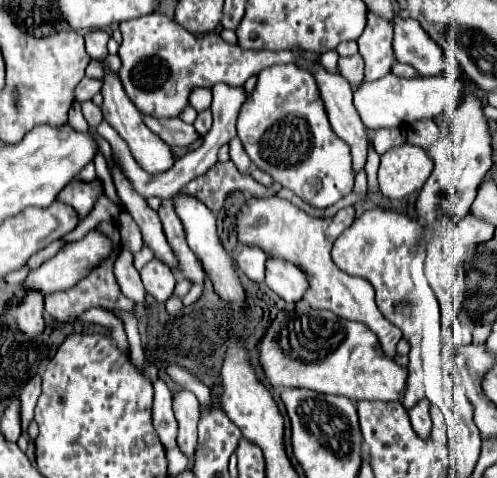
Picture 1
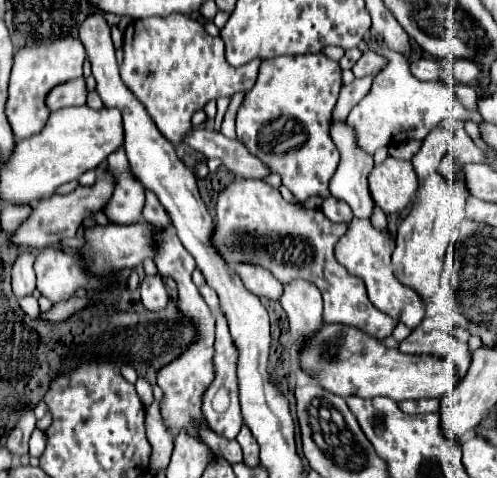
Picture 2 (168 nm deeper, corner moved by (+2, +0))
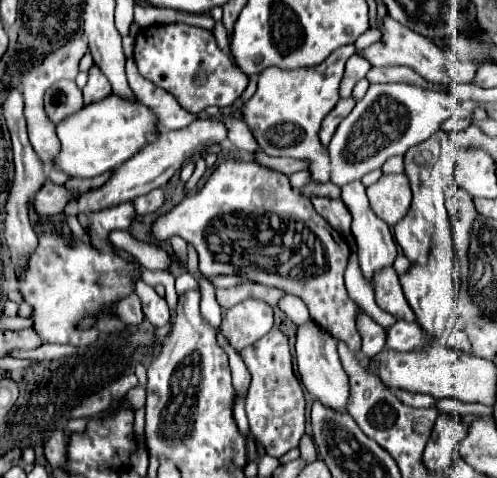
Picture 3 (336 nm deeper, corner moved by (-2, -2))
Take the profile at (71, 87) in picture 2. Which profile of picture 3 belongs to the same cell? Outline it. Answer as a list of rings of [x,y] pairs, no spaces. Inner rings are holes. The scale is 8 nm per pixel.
[[[58,81],[44,95],[44,111],[52,123],[60,123],[68,115],[84,107],[82,91],[74,81]]]

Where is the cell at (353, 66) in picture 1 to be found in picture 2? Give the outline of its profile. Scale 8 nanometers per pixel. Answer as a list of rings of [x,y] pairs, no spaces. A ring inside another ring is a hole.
[[[366,51],[360,57],[360,61],[352,67],[352,73],[356,77],[366,77],[366,75],[370,75],[374,71],[380,71],[384,65],[386,65],[386,57],[380,57],[378,53],[372,53],[372,51]]]

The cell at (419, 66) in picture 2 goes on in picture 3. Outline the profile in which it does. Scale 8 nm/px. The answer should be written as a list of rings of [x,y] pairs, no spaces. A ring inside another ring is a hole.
[[[454,57],[448,59],[450,65],[448,65],[448,73],[452,75],[452,81],[460,81],[460,83],[468,83],[474,79],[476,75],[476,63],[462,63],[462,61],[456,61]]]

